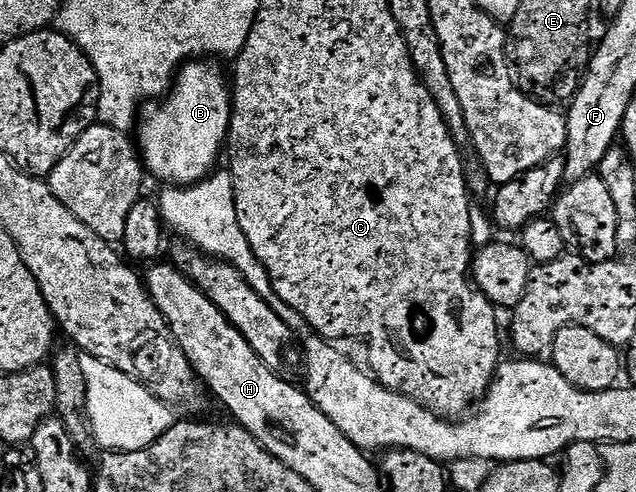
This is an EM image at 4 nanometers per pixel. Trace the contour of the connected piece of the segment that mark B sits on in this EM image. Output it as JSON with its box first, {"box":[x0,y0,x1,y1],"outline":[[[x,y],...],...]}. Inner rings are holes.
{"box":[136,58,232,186],"outline":[[[195,58],[178,69],[173,85],[165,96],[157,102],[150,102],[141,109],[136,125],[136,147],[145,171],[150,172],[166,186],[185,186],[199,184],[215,171],[214,163],[218,160],[218,151],[223,151],[230,130],[230,110],[232,92],[228,80],[222,77],[217,63],[206,58]]]}

